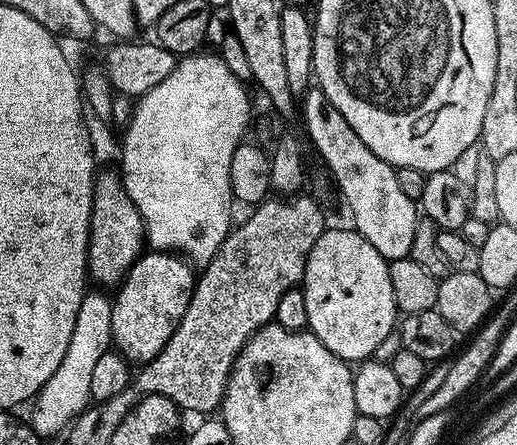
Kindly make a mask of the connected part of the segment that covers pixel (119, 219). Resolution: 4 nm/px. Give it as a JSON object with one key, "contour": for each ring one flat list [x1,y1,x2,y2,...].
{"contour":[[97,173,90,228,92,231,88,237,88,272,91,281,115,287,124,281,128,270,146,250,142,216,138,208,134,208,134,200,130,200,130,196,124,190,123,182,115,173]]}

